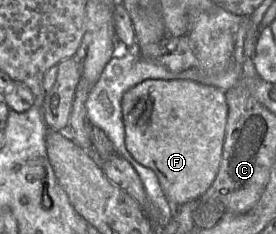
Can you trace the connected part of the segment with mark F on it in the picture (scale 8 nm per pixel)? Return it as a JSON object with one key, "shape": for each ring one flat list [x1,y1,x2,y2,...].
{"shape":[[148,79,128,90,121,106,127,150,155,172,173,208,200,198,214,182,221,161,228,116,225,91,190,79]]}

